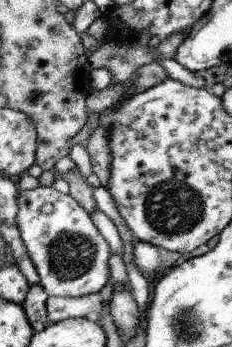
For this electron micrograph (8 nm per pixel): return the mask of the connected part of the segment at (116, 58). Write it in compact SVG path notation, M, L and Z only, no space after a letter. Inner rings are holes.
M142 32L137 42L131 45L115 44L111 39L89 55L89 63L93 70L99 68L110 70L112 84L117 84L130 80L143 65L156 60L175 59L177 48L186 36L187 32L173 32L169 38L165 38L153 48L148 46L151 37L147 32Z

